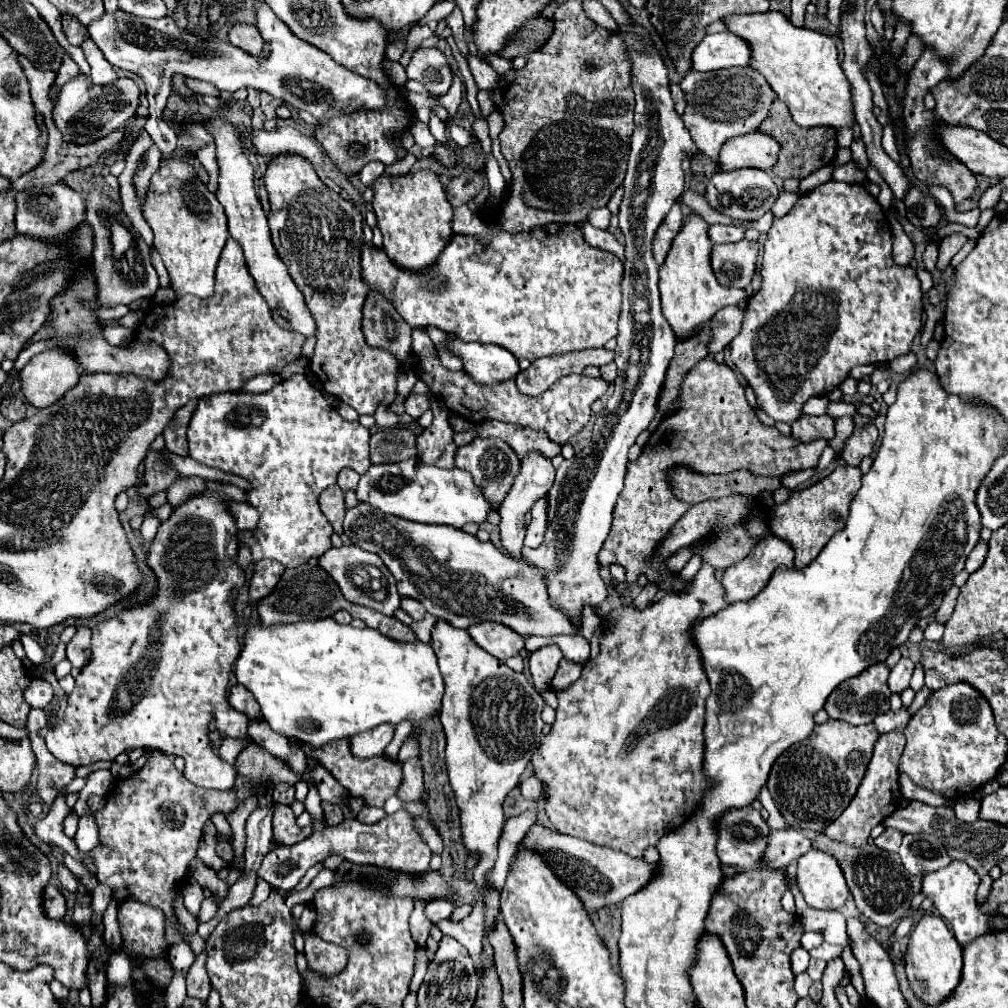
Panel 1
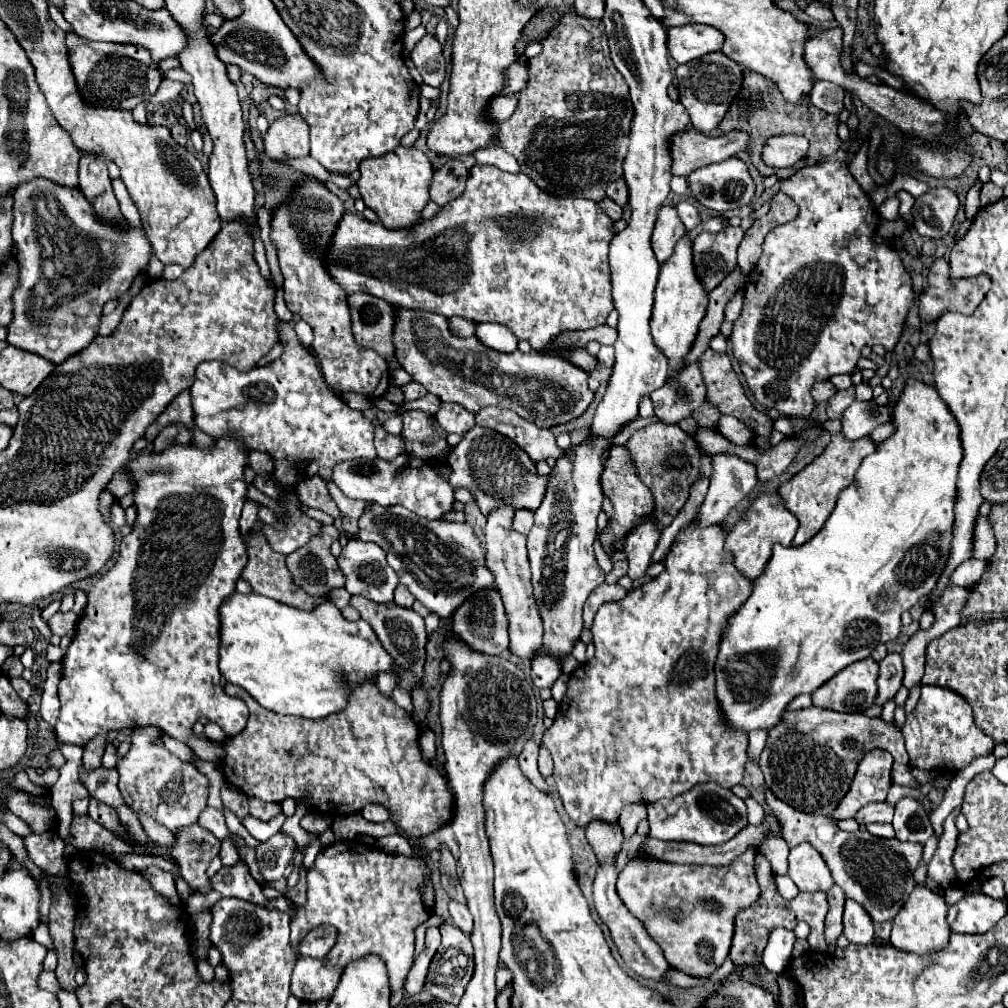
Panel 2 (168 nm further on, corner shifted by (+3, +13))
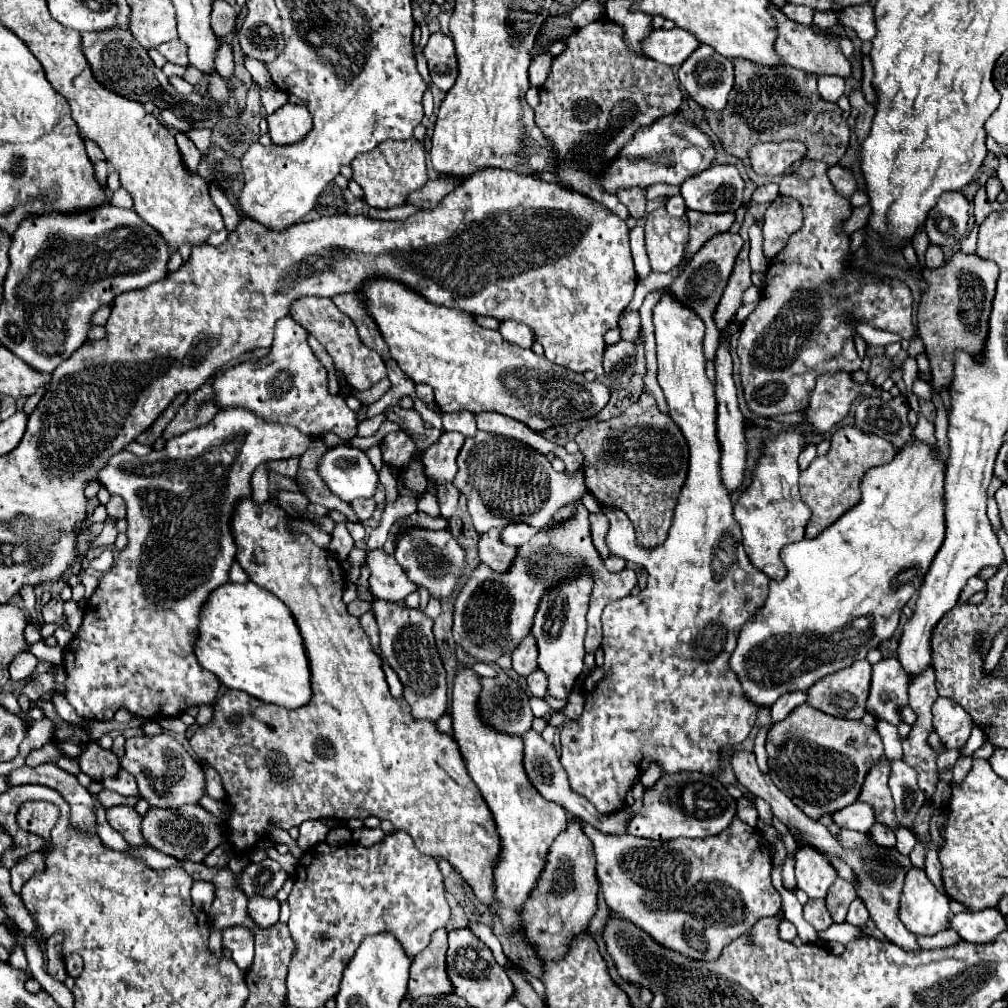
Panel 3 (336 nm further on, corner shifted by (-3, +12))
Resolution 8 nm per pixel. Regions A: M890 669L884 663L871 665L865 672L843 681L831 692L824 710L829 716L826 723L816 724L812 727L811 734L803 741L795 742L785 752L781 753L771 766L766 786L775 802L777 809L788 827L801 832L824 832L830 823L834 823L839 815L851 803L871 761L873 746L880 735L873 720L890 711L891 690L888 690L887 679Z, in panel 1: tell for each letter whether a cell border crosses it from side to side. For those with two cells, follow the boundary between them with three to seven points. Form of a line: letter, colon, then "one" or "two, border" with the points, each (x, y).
A: two, border (829, 719), (843, 720), (854, 725), (872, 722)

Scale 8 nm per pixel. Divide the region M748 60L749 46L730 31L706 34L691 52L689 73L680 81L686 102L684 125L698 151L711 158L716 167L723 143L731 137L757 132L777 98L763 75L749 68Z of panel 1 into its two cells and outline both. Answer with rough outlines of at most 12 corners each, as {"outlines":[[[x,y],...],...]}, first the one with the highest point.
{"outlines":[[[722,31],[691,52],[692,71],[748,66],[746,42]],[[749,66],[689,70],[684,125],[716,167],[777,98]]]}

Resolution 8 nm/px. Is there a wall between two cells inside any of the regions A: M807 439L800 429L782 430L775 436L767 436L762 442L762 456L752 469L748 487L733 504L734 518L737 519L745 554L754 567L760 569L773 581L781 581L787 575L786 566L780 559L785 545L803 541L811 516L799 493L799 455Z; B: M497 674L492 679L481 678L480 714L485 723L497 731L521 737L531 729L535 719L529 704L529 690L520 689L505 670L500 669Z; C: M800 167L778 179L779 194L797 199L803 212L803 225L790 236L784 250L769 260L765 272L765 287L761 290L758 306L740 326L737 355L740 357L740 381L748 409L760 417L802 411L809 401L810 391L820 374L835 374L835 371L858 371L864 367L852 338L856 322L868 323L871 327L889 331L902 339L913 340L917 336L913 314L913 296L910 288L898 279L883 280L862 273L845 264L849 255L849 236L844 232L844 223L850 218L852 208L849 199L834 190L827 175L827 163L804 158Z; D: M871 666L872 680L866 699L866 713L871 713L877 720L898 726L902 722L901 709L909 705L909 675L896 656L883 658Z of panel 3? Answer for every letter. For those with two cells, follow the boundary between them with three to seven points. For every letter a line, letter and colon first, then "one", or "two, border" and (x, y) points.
A: one
B: one
C: one
D: one

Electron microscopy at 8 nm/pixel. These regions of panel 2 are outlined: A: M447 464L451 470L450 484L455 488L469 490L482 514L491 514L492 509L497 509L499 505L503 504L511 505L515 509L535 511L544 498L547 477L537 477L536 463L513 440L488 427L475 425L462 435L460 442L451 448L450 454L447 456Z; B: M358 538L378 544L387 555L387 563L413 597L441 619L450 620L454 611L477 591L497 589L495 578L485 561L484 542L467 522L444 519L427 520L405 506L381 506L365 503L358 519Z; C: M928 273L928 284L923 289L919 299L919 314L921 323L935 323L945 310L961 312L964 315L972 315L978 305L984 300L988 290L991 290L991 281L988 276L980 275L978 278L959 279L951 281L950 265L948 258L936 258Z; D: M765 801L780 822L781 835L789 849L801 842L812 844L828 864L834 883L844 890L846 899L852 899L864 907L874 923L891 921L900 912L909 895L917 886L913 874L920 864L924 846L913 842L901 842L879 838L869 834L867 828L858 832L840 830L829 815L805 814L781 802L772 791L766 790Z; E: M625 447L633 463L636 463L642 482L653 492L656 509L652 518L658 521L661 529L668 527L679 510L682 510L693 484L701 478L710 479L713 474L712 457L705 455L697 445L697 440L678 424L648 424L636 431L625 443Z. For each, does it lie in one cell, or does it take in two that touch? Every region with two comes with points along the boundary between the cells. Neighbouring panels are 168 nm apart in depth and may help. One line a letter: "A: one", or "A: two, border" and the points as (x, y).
A: one
B: one
C: one
D: one
E: one

